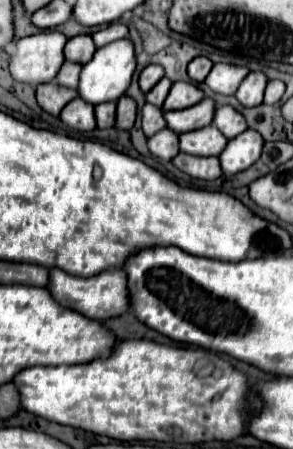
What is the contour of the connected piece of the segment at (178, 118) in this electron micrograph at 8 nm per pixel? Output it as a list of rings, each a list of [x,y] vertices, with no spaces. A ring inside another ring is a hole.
[[[206,97],[200,103],[196,103],[194,107],[188,107],[188,109],[168,111],[168,113],[164,111],[164,119],[166,119],[168,129],[172,129],[180,135],[180,133],[188,133],[188,131],[202,129],[202,127],[210,125],[212,117],[214,117],[214,109],[216,109],[214,101]]]

